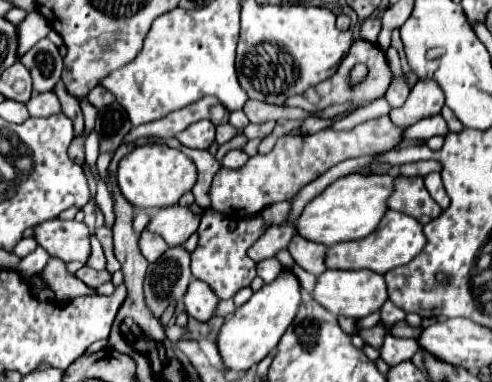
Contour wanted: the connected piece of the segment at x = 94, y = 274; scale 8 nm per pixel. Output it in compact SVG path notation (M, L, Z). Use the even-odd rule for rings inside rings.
M81 267L79 271L77 271L77 277L85 283L85 285L89 285L89 287L99 287L99 285L103 285L103 283L107 283L107 281L111 281L111 273L109 271L95 271L95 269L91 269L91 267Z

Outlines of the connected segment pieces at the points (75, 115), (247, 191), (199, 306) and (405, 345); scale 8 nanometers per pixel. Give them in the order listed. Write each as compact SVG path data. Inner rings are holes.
M59 81L55 87L53 87L53 93L57 93L59 101L61 101L61 107L63 107L63 113L67 117L71 117L75 123L79 123L79 133L83 131L83 113L81 113L81 107L79 107L79 101L67 93L63 81Z
M383 115L379 119L365 121L351 131L325 129L315 135L279 137L271 153L249 157L249 161L241 169L225 169L225 167L219 169L209 189L211 209L234 220L258 214L277 201L295 197L307 183L311 183L321 173L325 173L327 169L349 157L375 155L393 149L401 141L401 133L403 131L395 127L387 115Z
M193 279L189 283L189 289L183 297L183 303L185 303L185 309L191 317L199 319L199 321L209 321L211 315L215 313L215 307L217 307L217 295L213 293L213 289L209 289L209 285L205 285L203 281L197 281Z
M387 333L385 335L385 341L379 349L381 353L381 359L387 363L387 365L397 365L405 359L411 359L417 351L417 341L415 339L405 339L405 337L395 337L393 333Z

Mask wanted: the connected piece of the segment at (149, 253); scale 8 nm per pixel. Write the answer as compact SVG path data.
M143 229L141 239L139 239L139 249L141 249L143 257L151 263L151 261L159 259L165 253L167 245L165 245L165 241L161 241L161 237L157 237L155 233L149 233L147 229Z

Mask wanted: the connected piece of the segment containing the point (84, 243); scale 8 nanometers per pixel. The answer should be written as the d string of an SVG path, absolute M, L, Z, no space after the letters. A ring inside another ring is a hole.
M51 219L35 227L37 243L51 255L65 263L79 261L87 265L91 257L91 233L85 223Z

